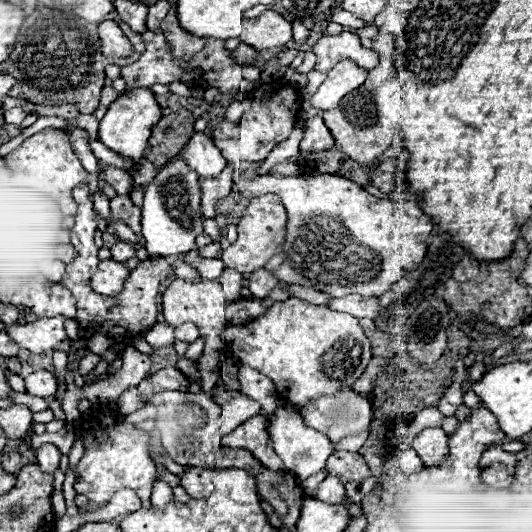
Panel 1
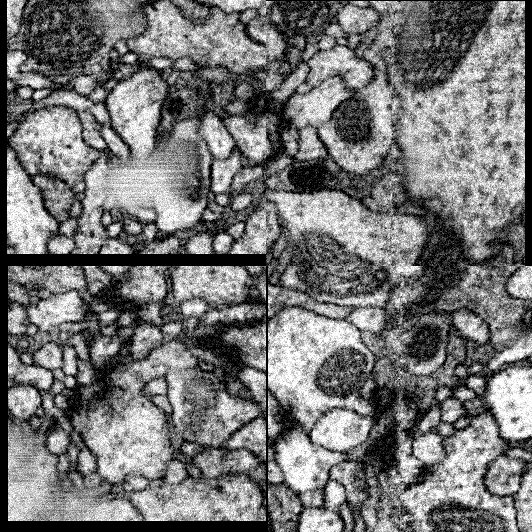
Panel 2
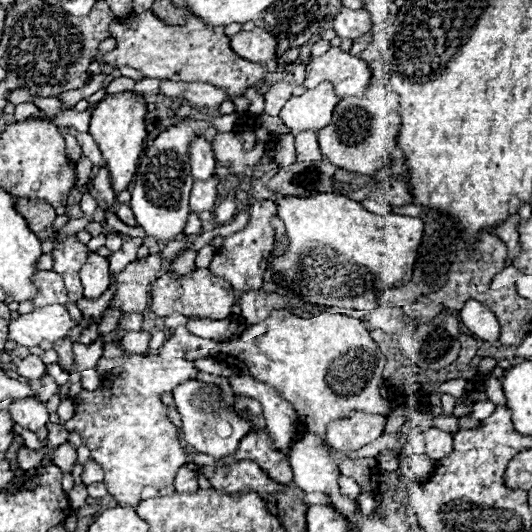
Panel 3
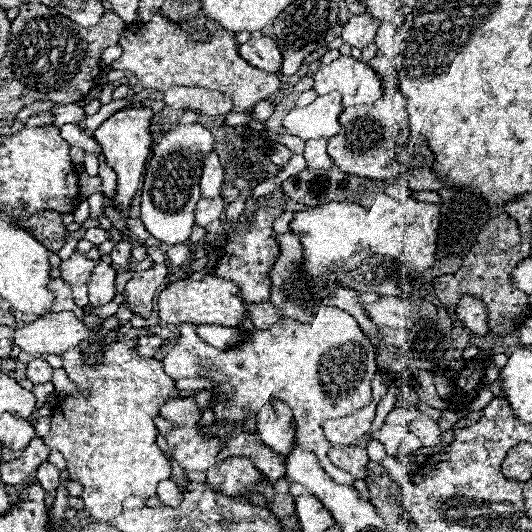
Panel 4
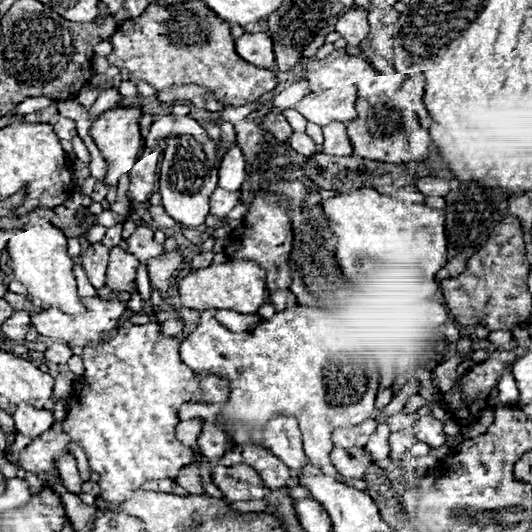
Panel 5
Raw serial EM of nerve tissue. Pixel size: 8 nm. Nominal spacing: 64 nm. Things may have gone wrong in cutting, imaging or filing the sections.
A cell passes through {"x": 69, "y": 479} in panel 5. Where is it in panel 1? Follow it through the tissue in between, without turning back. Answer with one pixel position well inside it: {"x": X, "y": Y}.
{"x": 48, "y": 456}

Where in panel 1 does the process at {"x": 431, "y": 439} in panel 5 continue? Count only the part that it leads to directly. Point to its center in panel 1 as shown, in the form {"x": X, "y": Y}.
{"x": 432, "y": 445}

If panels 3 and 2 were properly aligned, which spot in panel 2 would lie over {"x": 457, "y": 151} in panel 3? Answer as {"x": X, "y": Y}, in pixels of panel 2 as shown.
{"x": 463, "y": 148}

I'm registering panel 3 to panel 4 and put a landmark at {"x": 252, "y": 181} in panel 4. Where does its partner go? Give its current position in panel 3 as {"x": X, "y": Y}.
{"x": 245, "y": 174}

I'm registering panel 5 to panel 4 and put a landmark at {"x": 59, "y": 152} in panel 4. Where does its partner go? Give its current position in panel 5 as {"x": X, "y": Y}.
{"x": 53, "y": 147}

